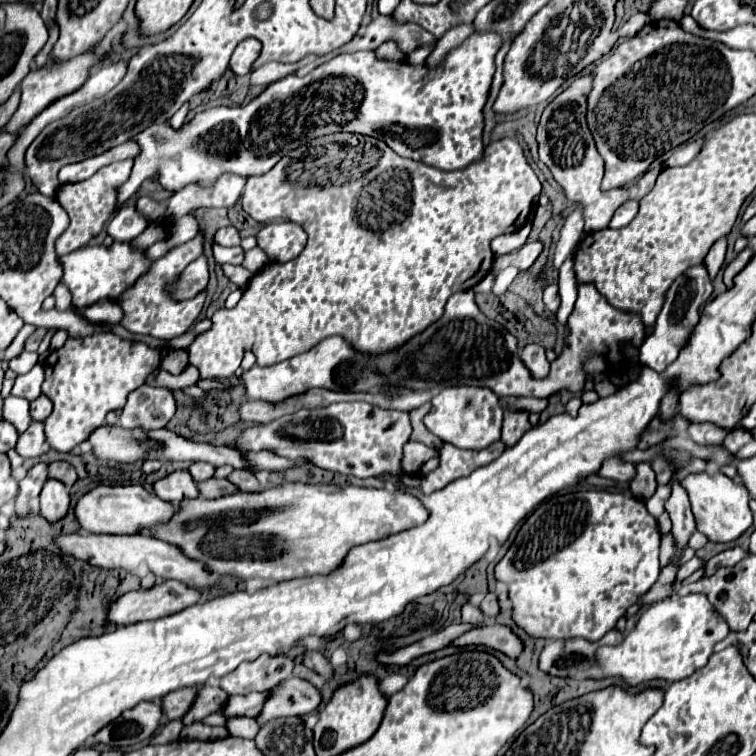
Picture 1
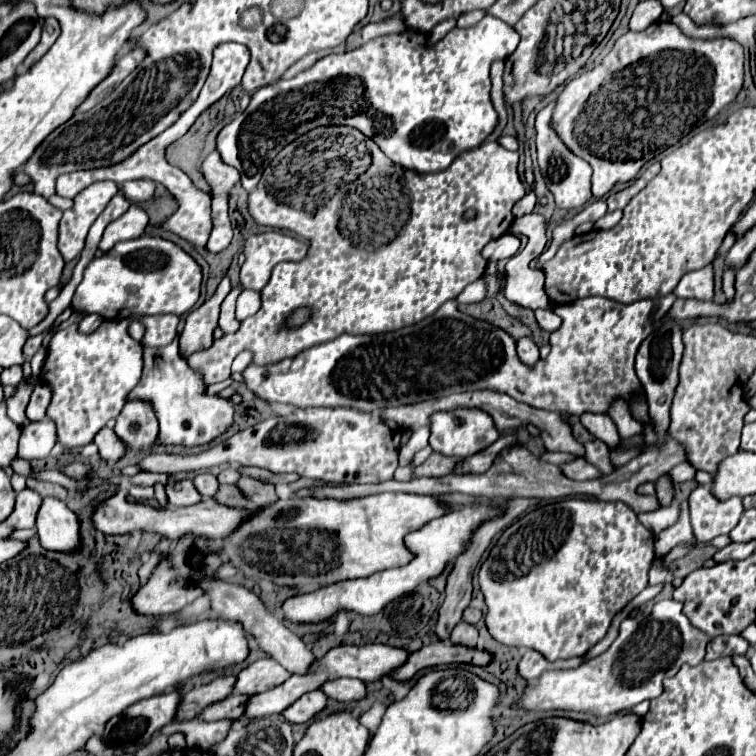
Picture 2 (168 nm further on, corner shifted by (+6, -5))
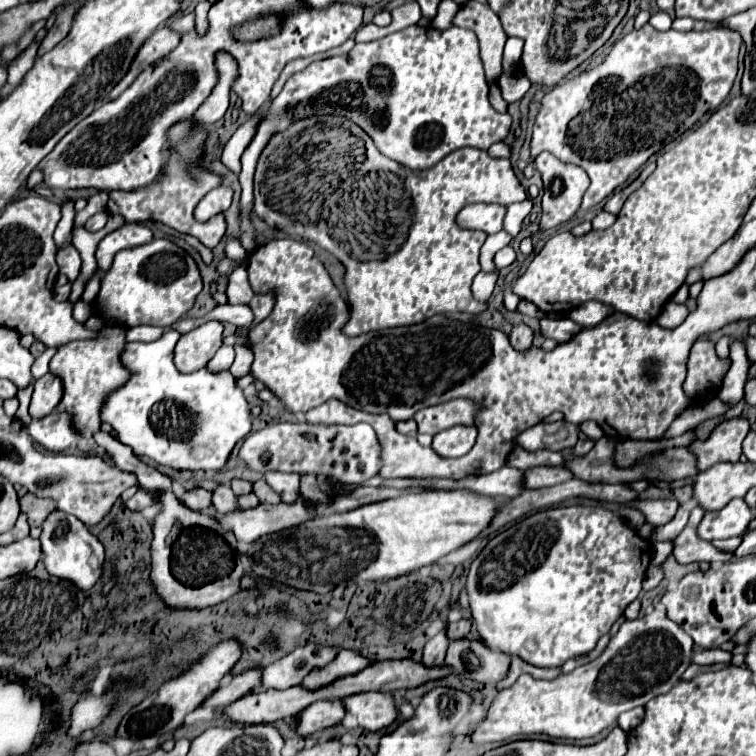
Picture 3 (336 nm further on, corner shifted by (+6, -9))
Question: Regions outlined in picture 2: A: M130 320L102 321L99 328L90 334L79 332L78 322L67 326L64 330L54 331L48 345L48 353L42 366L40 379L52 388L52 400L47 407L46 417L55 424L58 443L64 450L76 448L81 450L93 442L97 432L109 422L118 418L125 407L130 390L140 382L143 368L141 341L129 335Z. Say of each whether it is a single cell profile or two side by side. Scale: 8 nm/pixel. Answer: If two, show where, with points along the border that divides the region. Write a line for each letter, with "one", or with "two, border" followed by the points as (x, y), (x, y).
A: one

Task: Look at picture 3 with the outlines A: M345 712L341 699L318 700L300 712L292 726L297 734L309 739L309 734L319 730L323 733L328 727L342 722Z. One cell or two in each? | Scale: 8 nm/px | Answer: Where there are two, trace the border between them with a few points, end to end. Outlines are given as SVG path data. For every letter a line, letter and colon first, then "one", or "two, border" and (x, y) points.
A: one

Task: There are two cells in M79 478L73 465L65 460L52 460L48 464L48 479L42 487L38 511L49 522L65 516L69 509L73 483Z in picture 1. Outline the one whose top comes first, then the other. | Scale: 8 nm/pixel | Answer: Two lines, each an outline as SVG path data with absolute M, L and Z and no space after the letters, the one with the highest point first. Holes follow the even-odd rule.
M52 460L48 464L48 477L52 480L61 481L67 488L73 489L75 481L79 483L79 478L73 465L65 460Z
M48 477L42 487L38 503L38 511L49 522L55 522L65 516L69 509L72 489L67 488L61 481Z

